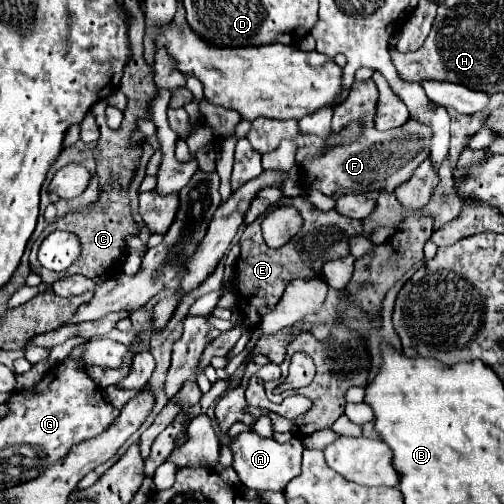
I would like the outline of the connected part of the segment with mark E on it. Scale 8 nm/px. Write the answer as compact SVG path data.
M287 198L287 206L295 206L295 210L303 218L303 226L295 238L291 238L281 248L269 248L261 236L261 218L257 218L253 224L247 224L239 238L241 254L235 264L235 278L237 278L237 296L239 300L245 300L247 304L257 304L263 310L271 312L279 304L279 298L285 290L285 286L297 278L311 280L321 278L323 264L329 260L339 260L349 256L349 240L353 236L363 236L363 224L361 220L353 220L347 216L337 214L335 210L319 212L313 204L309 204L305 198Z

